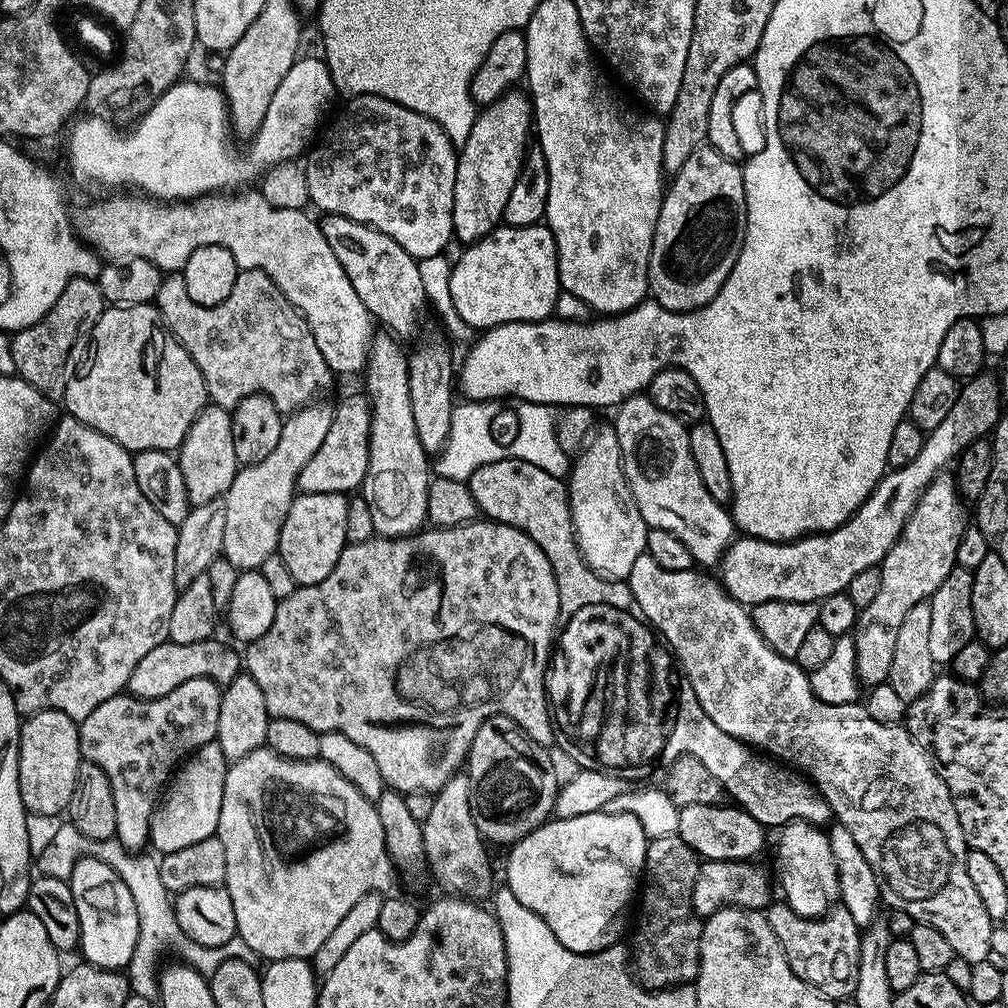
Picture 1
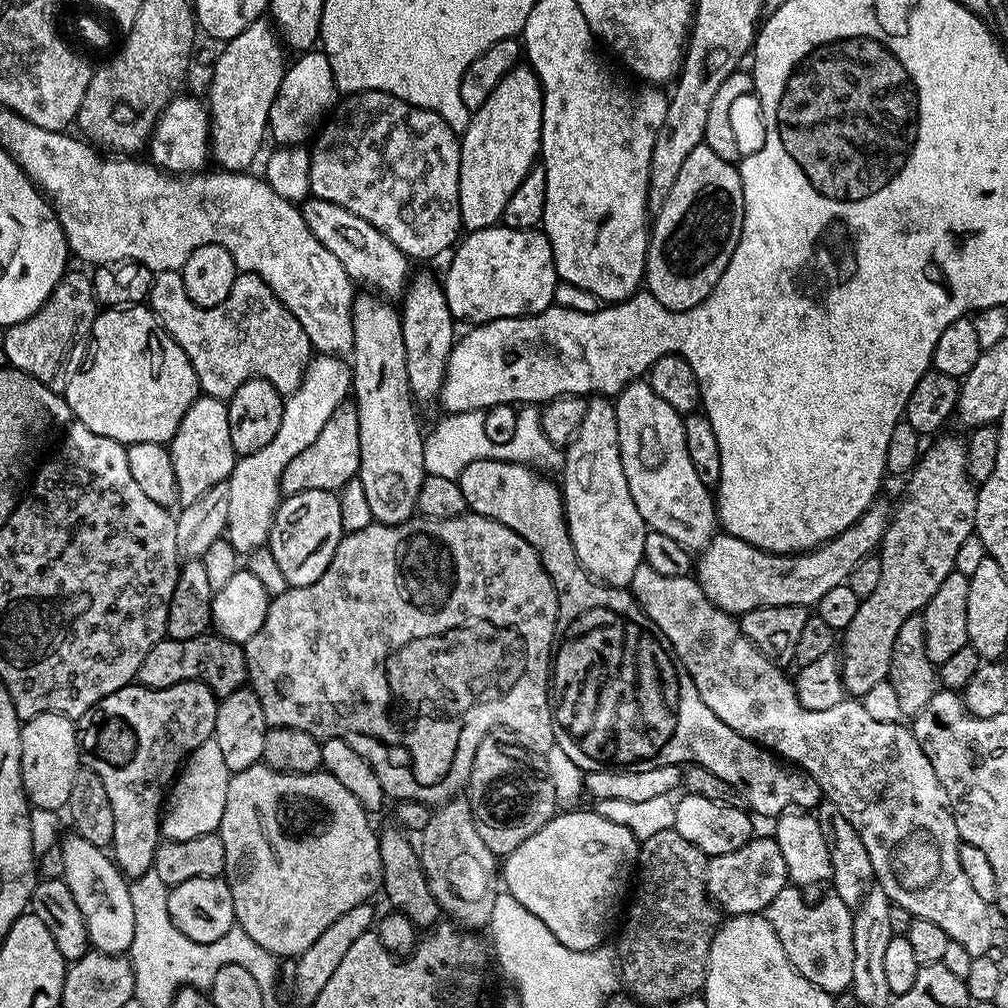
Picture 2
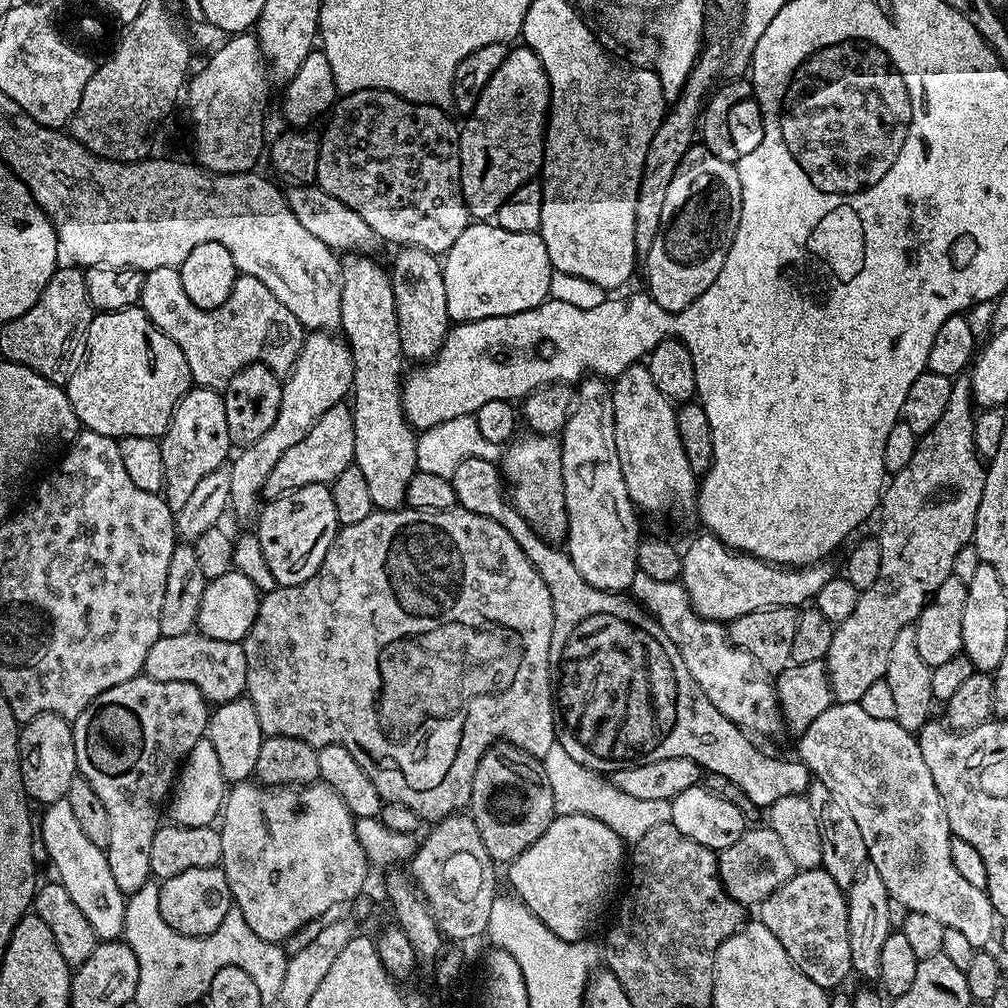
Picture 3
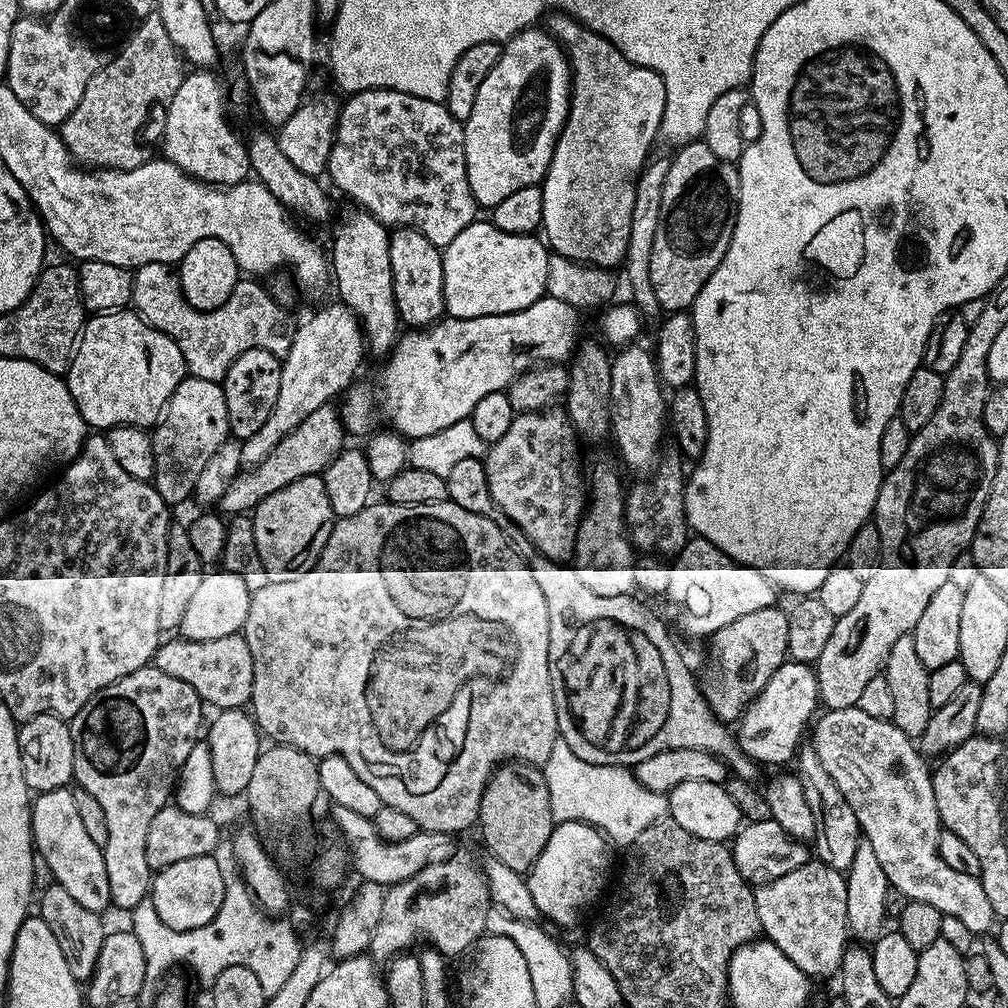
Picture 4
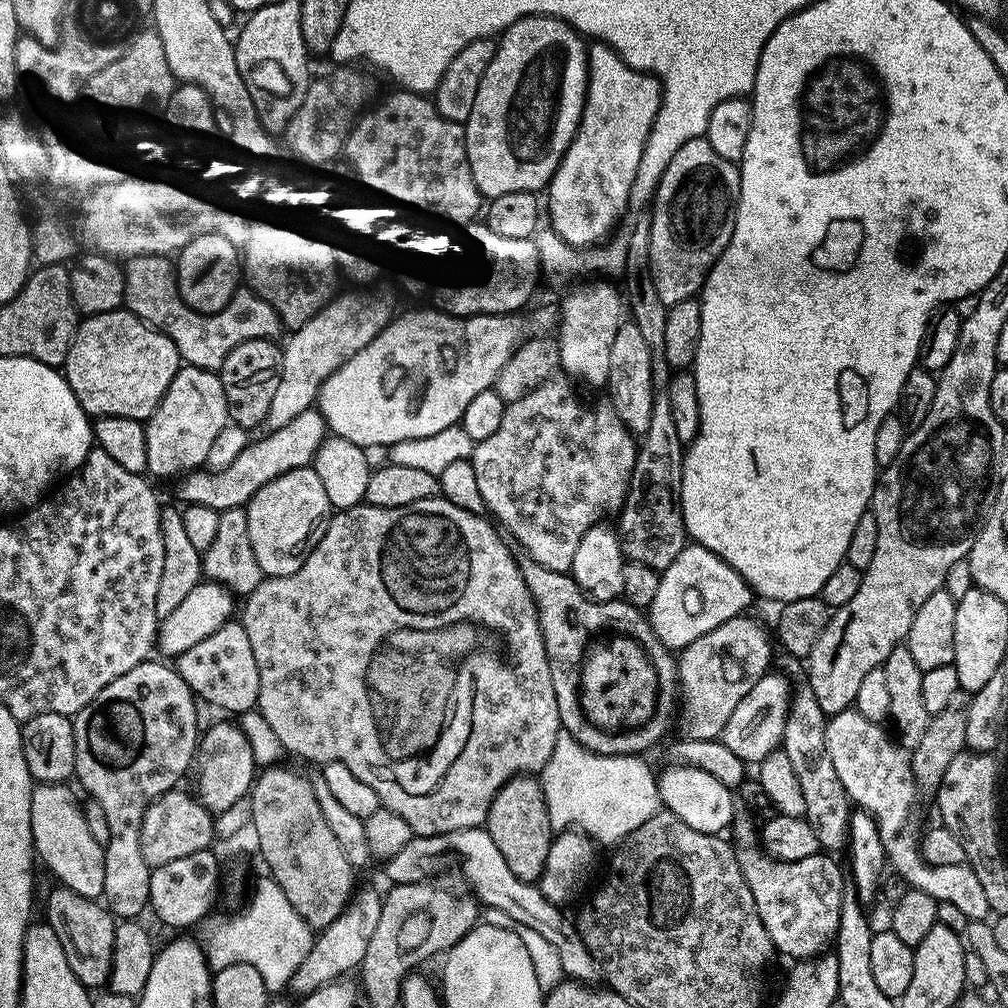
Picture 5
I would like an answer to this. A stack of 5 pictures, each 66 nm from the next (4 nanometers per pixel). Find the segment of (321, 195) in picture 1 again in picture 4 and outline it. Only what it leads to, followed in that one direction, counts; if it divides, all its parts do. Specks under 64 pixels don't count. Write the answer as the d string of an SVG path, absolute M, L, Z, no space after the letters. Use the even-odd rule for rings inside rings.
M371 88L361 92L353 91L349 96L352 97L341 103L340 117L336 123L336 131L332 138L332 149L328 158L326 176L327 179L332 179L333 185L331 184L331 187L333 189L336 187L342 195L349 196L356 203L353 205L359 206L363 211L371 214L381 224L418 230L426 238L430 238L430 242L434 242L437 248L443 250L450 242L454 242L454 238L458 238L458 234L462 234L462 230L466 230L466 226L473 224L478 216L478 205L474 194L470 190L470 182L466 174L466 146L464 145L463 123L454 119L448 107L441 101L414 98L414 94L402 94L398 90Z

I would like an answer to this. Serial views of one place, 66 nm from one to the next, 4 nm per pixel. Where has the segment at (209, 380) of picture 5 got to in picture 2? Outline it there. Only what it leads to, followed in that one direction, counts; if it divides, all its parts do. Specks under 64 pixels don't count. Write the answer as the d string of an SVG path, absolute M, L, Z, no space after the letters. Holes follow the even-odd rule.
M197 396L183 415L182 422L178 422L178 430L172 443L167 445L167 450L170 462L174 464L174 478L178 482L178 501L181 505L198 502L206 490L225 483L238 459L234 446L230 446L227 403L213 396Z

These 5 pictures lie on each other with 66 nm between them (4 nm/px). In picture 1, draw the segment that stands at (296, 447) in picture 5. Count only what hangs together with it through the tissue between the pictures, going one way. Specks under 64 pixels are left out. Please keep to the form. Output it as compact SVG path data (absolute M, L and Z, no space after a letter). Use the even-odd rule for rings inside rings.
M348 396L340 405L335 405L330 422L330 430L326 430L326 438L322 446L318 446L318 454L302 466L296 479L296 491L300 494L352 494L363 485L368 465L368 443L370 442L370 418L372 408L368 397Z

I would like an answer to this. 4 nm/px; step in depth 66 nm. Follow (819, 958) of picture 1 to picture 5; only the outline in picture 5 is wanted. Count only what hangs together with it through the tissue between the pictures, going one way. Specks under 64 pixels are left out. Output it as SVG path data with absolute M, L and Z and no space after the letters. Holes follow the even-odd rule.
M739 820L731 829L731 839L742 874L750 886L750 894L754 894L754 906L758 906L762 926L766 926L766 934L772 939L773 949L779 955L781 952L784 956L792 956L793 961L821 955L827 949L824 947L835 941L846 887L845 873L843 876L836 865L837 857L817 854L801 860L774 860L763 847L757 846L757 825Z

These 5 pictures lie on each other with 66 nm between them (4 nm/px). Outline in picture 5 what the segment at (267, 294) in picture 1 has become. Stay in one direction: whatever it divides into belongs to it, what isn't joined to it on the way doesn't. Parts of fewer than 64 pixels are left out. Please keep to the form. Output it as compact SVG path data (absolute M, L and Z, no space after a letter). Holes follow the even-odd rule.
M130 256L123 261L124 277L126 278L126 290L124 291L123 307L129 312L133 312L143 324L158 329L166 338L174 342L178 350L181 361L190 368L205 368L211 372L216 372L226 362L226 354L234 350L242 342L251 340L276 340L279 332L282 332L280 315L251 288L241 287L230 298L230 302L222 310L211 314L195 312L187 302L180 296L180 287L176 281L176 266L169 257L166 256Z

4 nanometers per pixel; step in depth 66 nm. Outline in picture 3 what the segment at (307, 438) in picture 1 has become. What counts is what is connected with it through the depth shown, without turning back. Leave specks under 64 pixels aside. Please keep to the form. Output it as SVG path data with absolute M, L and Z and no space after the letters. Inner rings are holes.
M312 330L304 337L304 345L296 359L296 365L292 367L286 379L283 381L282 406L278 406L278 418L274 418L274 426L258 438L249 448L239 449L231 461L230 467L230 508L240 516L248 516L257 511L262 500L262 489L270 470L274 468L274 462L290 450L330 410L330 406L341 403L351 393L352 375L352 351L347 343L339 335L328 330Z

